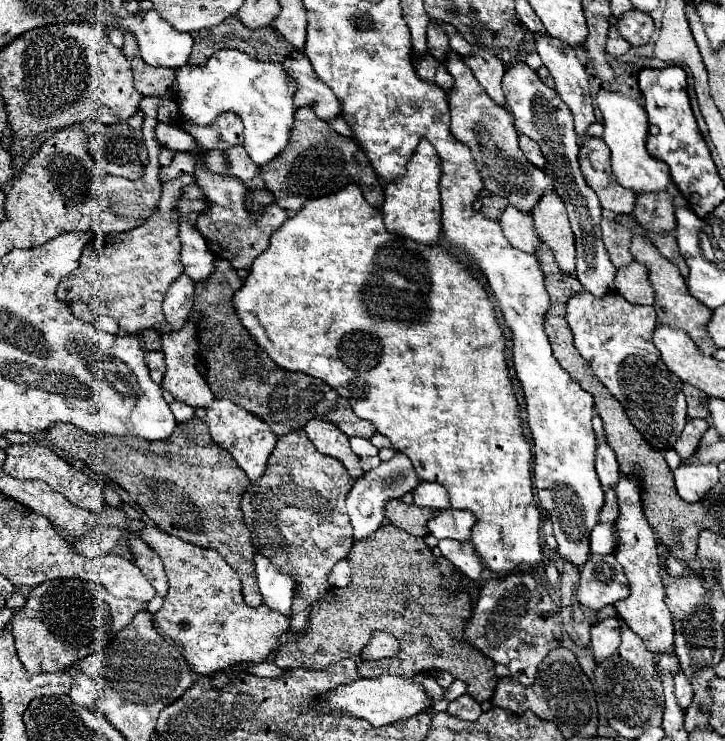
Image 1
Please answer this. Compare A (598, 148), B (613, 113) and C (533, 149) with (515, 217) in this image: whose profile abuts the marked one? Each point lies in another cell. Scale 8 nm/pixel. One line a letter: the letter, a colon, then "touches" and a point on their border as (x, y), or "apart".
A: apart
B: apart
C: apart

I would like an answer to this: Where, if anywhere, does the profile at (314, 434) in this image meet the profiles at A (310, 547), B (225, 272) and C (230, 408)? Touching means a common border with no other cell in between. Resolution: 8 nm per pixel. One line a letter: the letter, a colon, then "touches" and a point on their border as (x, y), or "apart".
A: touches (328, 455)
B: touches (328, 422)
C: apart

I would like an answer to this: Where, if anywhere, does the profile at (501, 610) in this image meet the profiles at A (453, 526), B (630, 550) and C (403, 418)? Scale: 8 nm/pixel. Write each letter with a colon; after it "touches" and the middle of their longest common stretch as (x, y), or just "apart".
A: apart
B: apart
C: touches (509, 573)

